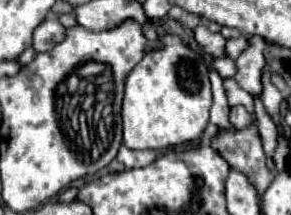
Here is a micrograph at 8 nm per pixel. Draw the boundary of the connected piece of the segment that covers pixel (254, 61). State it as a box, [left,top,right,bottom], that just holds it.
[234,35,270,95]

